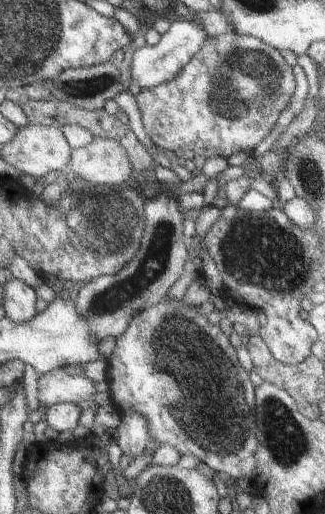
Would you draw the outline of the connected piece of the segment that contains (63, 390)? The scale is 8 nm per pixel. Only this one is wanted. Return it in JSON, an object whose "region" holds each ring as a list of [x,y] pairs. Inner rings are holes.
{"region":[[[60,367],[38,376],[36,401],[42,409],[57,402],[91,403],[92,394],[100,388],[85,376],[67,375]]]}

